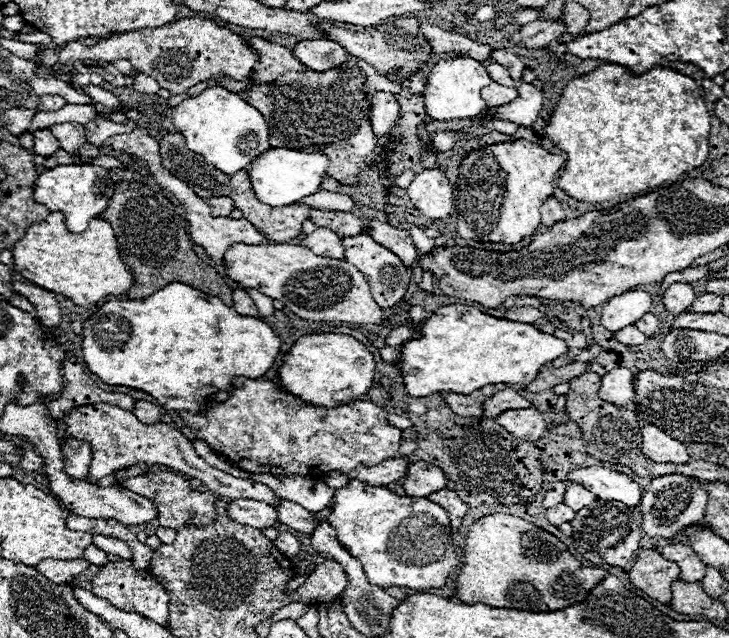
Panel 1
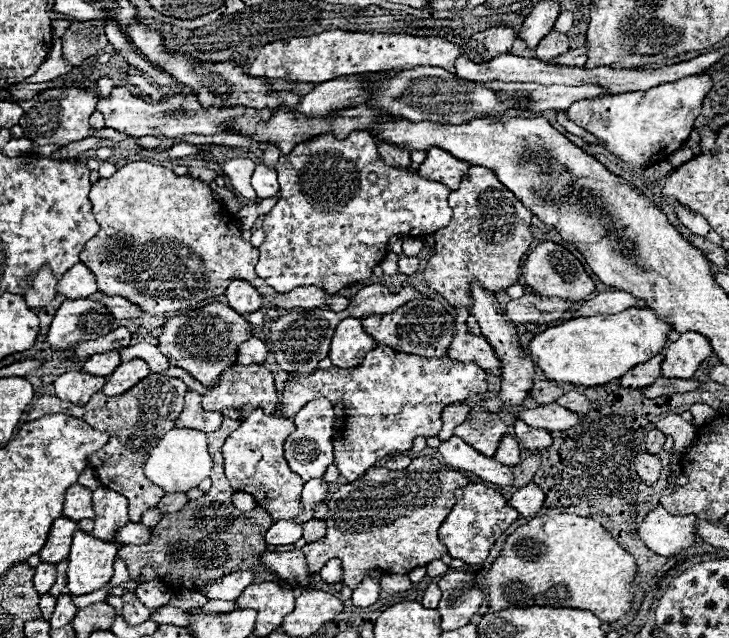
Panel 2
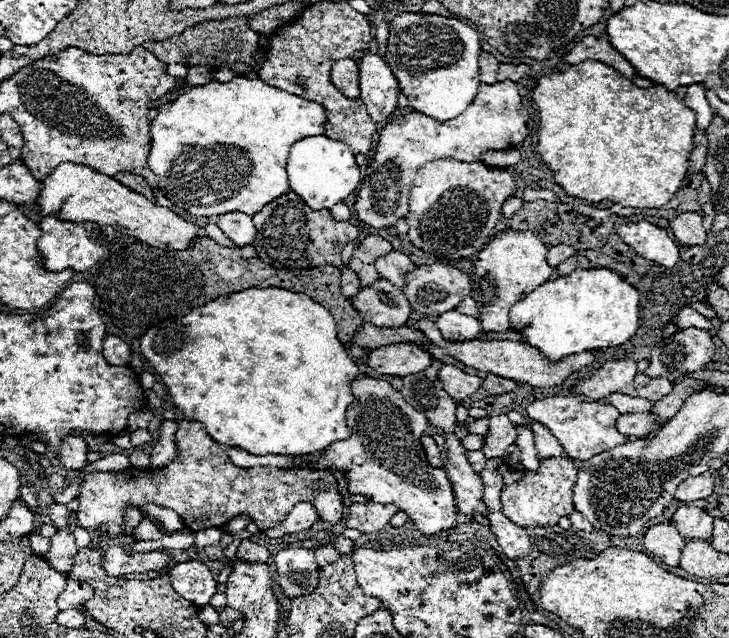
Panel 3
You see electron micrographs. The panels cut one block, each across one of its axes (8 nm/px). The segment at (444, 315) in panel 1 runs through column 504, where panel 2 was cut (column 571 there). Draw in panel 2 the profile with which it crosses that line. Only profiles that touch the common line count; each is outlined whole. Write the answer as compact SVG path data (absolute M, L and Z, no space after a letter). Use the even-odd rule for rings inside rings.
M632 306L620 314L572 318L558 326L550 326L530 342L530 354L548 380L590 388L620 378L626 370L660 354L668 342L670 330L672 324L660 318L652 308Z

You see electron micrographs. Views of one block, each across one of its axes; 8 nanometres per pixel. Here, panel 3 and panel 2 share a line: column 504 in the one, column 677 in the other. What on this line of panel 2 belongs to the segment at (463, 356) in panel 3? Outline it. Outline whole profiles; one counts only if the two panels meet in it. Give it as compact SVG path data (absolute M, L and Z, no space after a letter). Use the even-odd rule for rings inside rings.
M684 332L680 338L666 346L662 376L692 378L698 366L712 356L710 342L698 332Z

